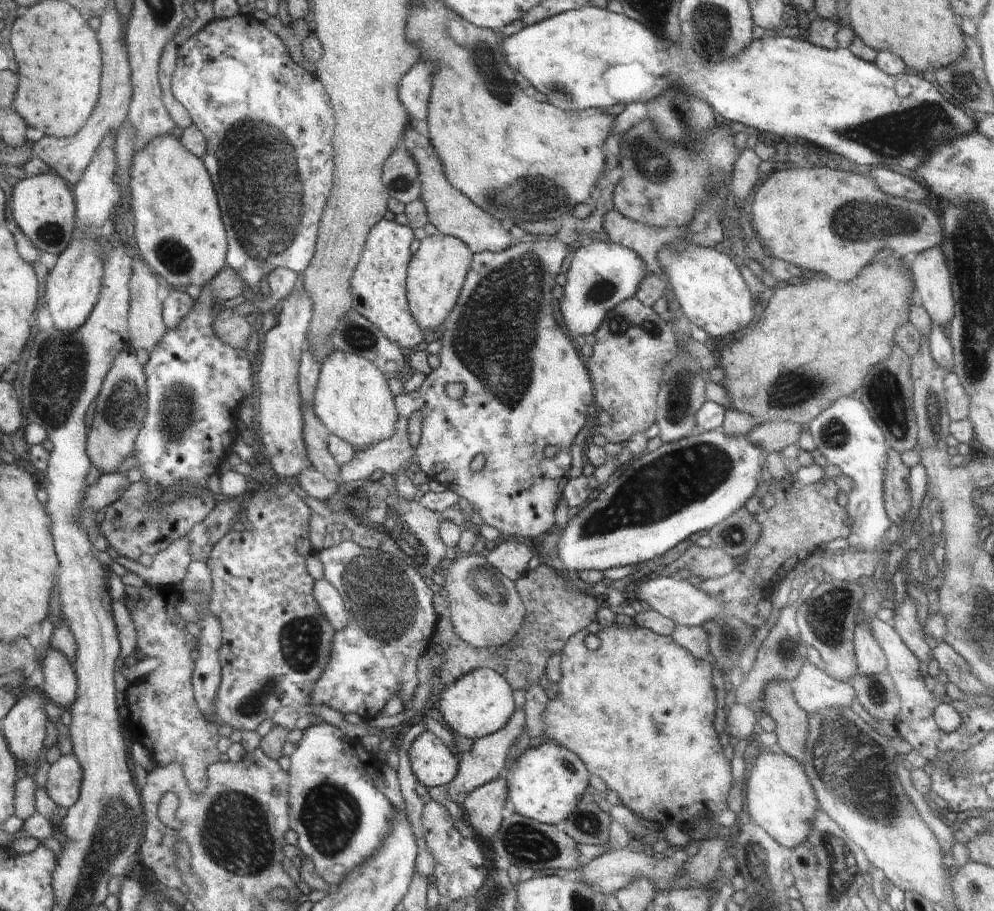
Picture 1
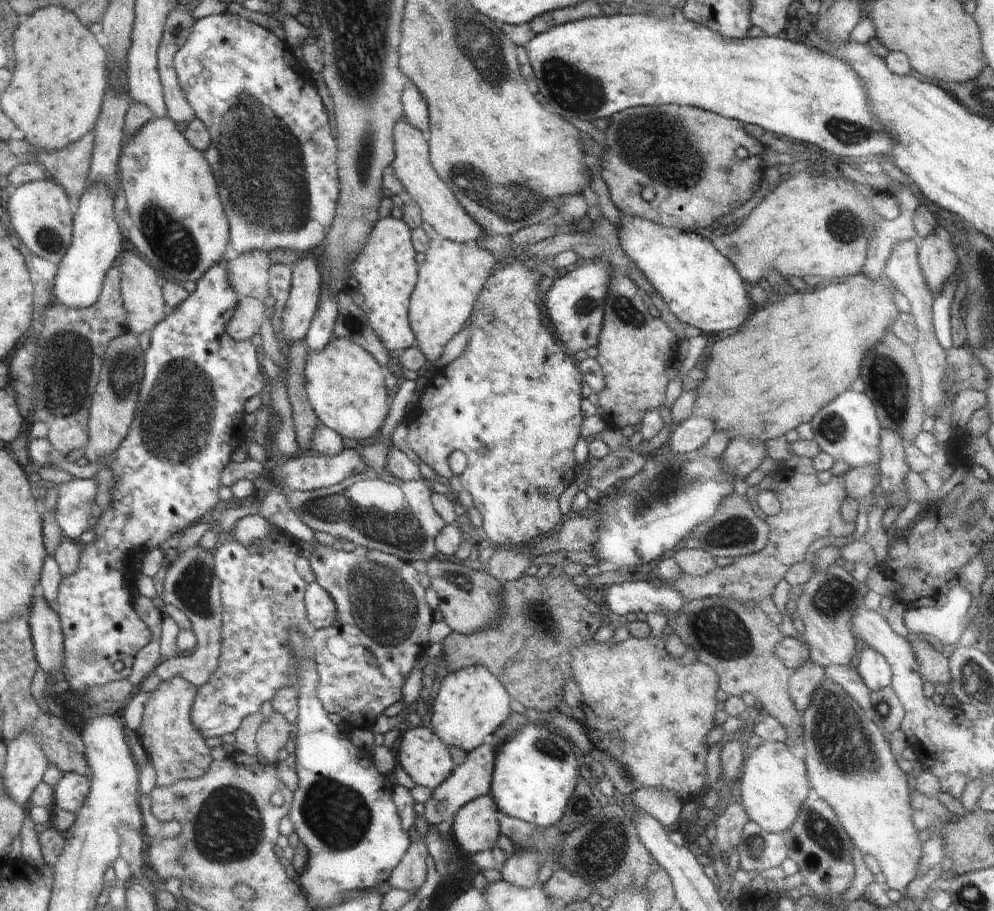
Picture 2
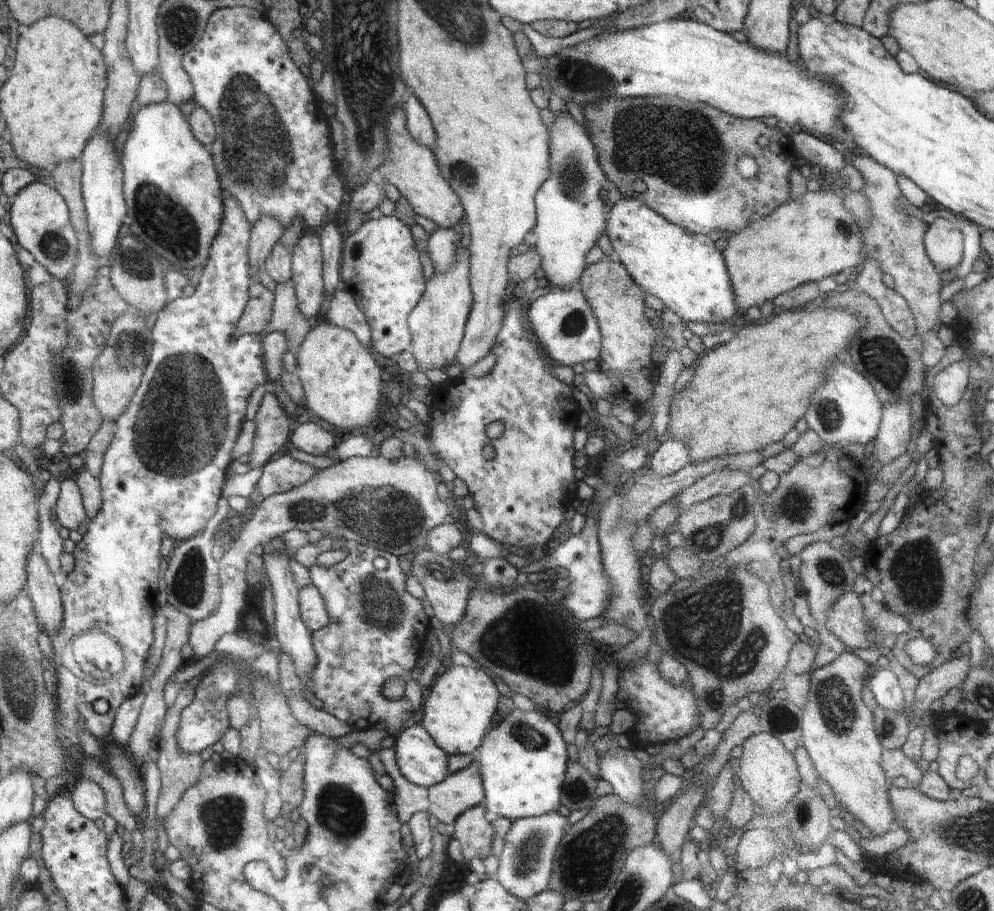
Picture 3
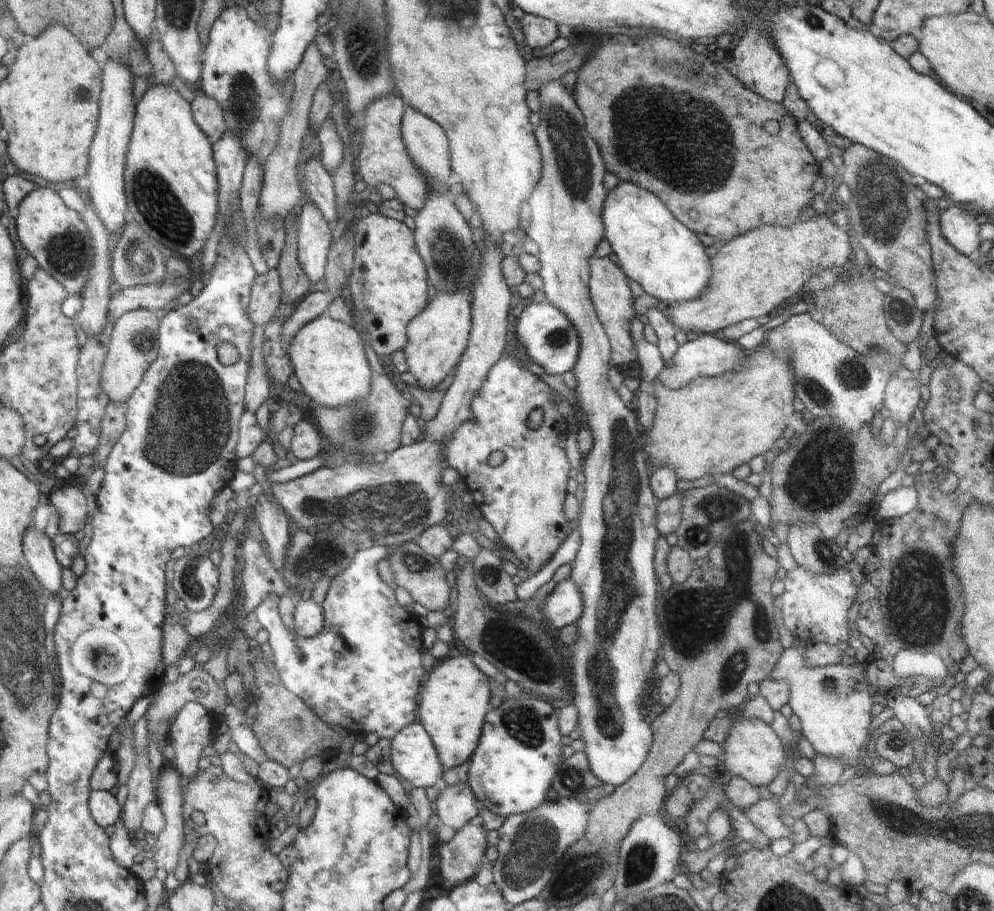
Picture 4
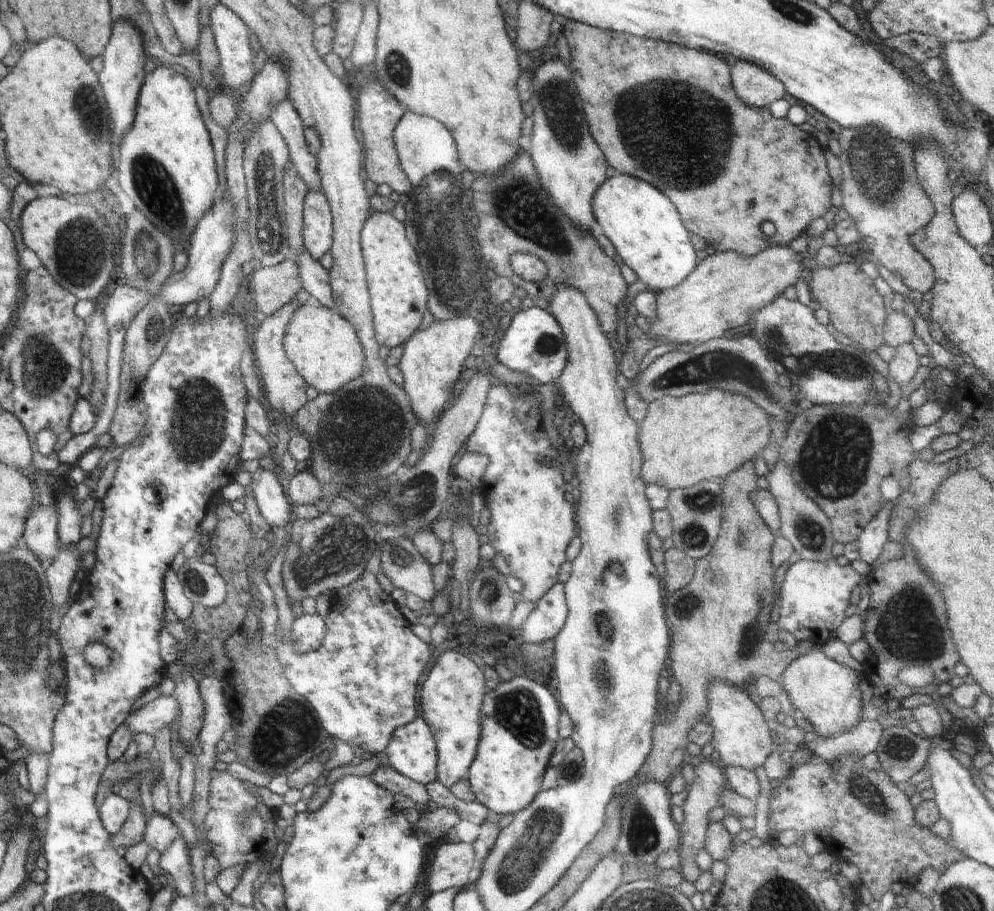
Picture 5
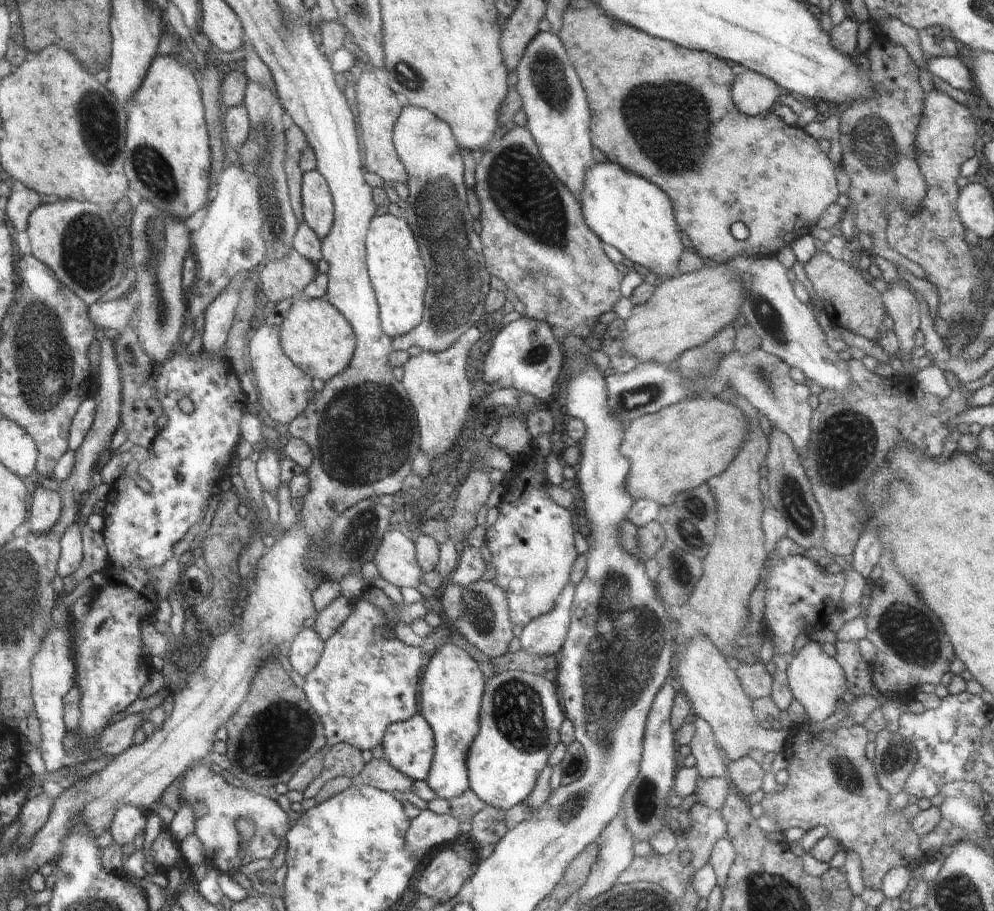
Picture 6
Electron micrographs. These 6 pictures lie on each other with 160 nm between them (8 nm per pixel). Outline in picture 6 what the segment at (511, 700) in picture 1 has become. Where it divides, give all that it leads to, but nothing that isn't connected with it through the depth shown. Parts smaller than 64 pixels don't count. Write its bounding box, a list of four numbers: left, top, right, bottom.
[421,642,490,801]

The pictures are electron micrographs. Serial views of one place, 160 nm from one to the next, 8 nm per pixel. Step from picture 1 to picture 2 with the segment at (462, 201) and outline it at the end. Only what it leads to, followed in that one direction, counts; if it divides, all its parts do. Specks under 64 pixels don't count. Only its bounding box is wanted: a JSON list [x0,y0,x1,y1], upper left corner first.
[391,120,486,243]

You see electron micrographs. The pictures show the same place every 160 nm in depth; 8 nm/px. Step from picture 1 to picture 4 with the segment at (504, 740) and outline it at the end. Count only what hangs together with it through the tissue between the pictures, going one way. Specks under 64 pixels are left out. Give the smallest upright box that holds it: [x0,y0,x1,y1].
[433,784,479,832]

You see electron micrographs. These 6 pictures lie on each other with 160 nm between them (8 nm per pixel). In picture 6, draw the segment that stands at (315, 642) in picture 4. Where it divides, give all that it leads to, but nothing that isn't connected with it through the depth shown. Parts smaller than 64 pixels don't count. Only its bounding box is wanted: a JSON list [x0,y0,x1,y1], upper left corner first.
[302,594,424,751]

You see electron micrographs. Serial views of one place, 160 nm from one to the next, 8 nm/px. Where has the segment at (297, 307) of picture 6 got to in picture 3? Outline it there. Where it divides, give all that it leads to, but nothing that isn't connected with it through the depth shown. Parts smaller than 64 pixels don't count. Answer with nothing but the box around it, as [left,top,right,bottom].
[296,322,383,432]

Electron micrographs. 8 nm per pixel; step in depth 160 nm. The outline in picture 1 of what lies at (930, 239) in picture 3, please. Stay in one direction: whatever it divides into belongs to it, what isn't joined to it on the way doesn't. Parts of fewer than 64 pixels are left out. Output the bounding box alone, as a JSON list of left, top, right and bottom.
[909,247,956,327]

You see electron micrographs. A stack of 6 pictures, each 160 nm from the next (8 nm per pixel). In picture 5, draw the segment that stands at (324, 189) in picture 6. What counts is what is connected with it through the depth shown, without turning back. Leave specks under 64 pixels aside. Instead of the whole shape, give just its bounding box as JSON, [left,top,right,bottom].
[303,189,333,259]

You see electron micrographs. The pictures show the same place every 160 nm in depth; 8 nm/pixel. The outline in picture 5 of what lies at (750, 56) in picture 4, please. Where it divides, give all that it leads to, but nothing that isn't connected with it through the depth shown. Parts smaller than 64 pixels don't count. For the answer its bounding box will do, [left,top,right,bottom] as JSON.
[733,59,786,107]

